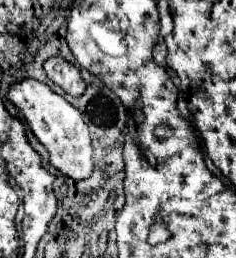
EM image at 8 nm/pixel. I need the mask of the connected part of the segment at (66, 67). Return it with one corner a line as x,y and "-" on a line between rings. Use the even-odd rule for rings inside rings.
61,56
49,58
45,62
45,72
47,76
59,86
63,88
65,94
69,96
81,96
85,92
85,82
81,78
79,68
75,68
73,64
69,64
67,60
63,60

